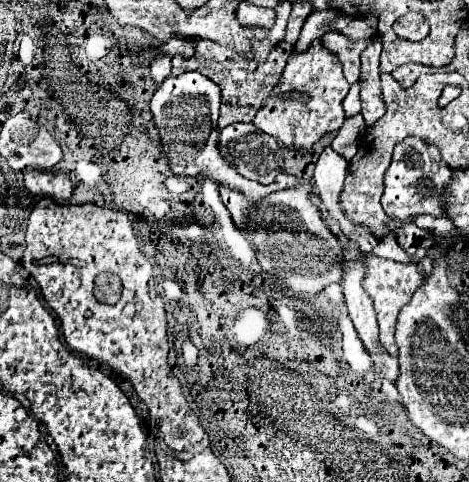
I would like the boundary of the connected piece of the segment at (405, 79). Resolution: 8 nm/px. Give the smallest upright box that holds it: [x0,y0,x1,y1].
[391,64,441,88]

